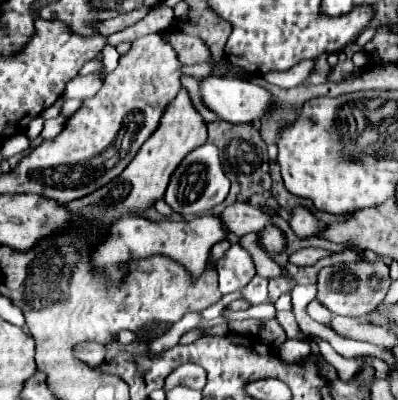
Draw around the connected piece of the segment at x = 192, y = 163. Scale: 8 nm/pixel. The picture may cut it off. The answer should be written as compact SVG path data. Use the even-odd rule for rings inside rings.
M202 144L200 148L192 150L180 166L174 170L168 190L164 194L164 200L174 208L178 214L200 214L214 210L218 204L224 202L230 190L230 180L224 176L224 170L220 166L218 150L214 144Z

